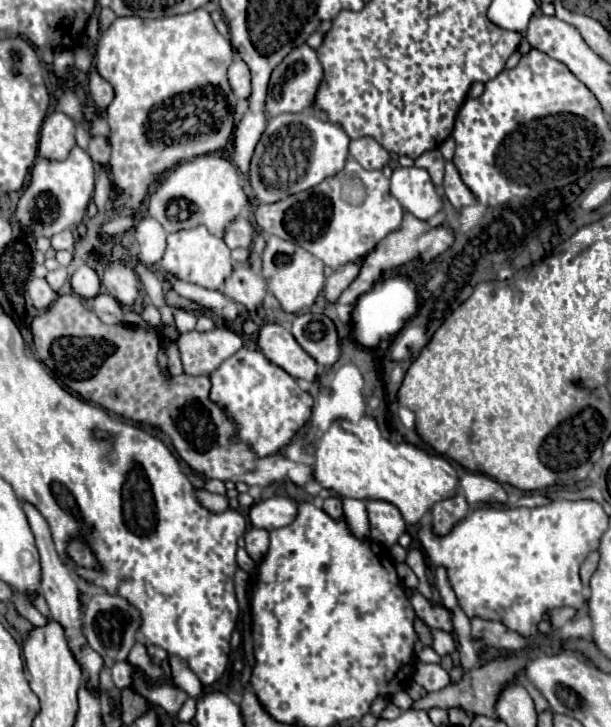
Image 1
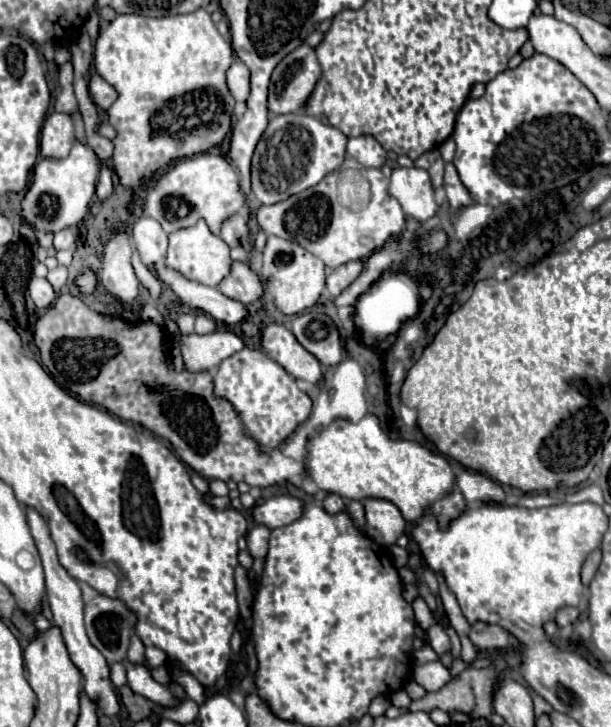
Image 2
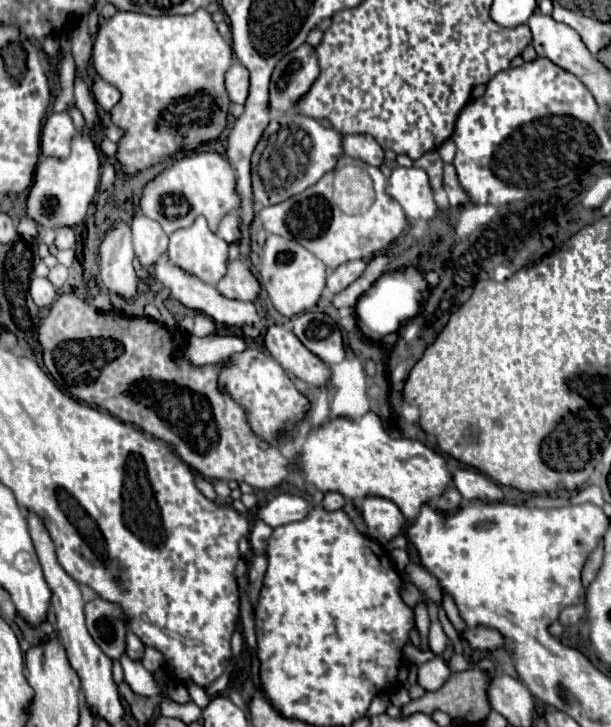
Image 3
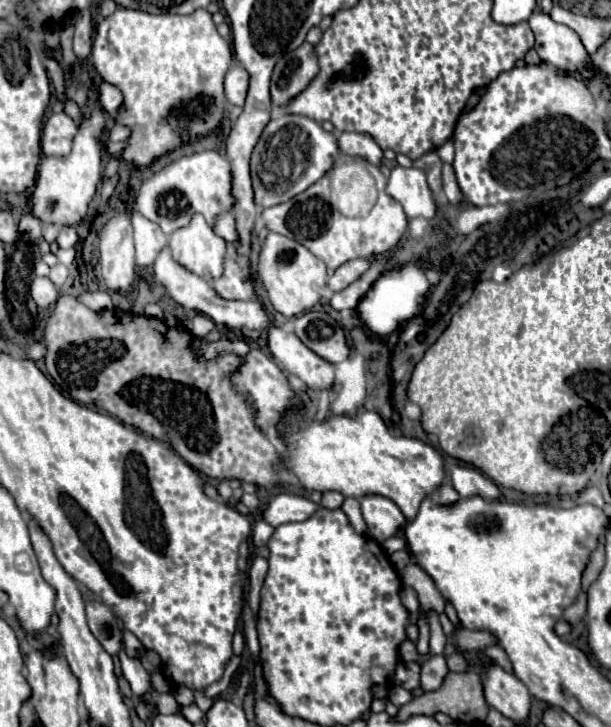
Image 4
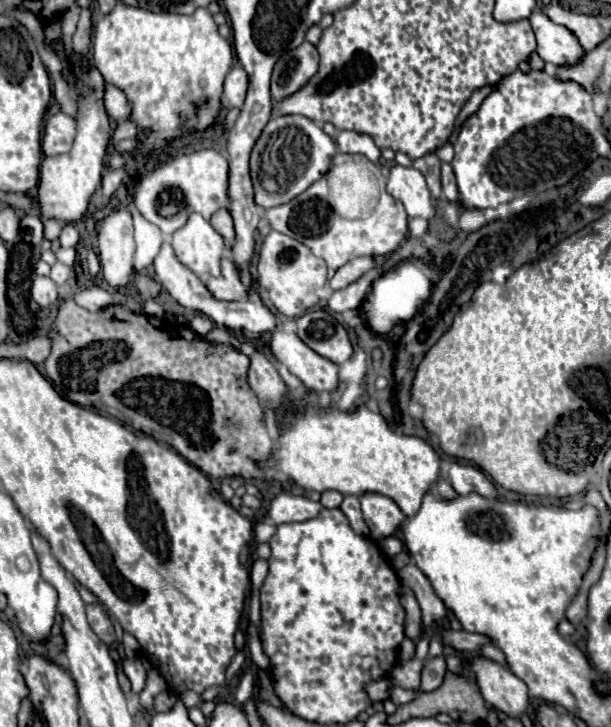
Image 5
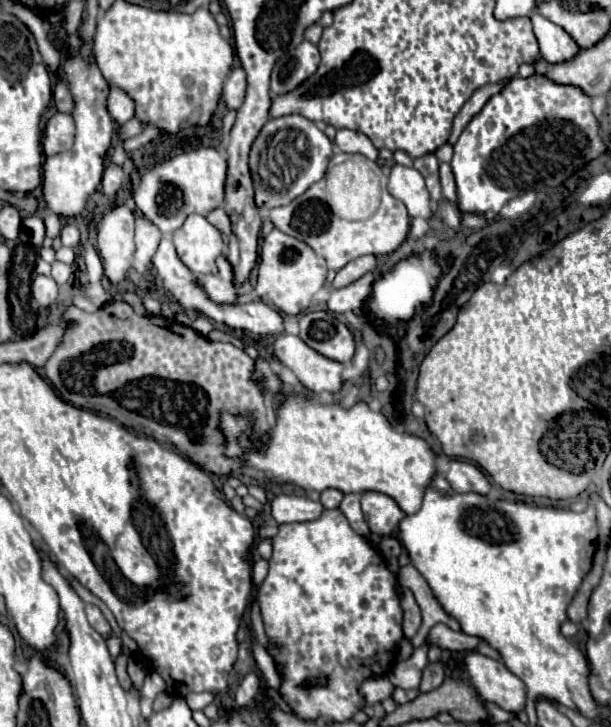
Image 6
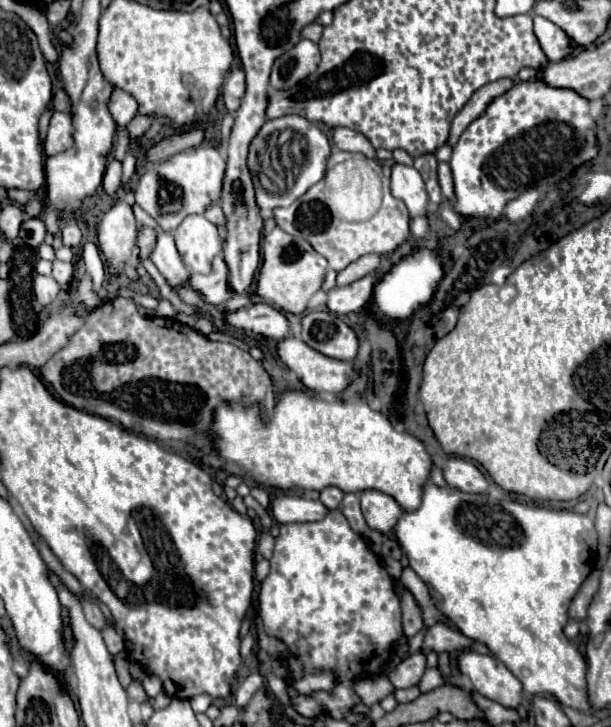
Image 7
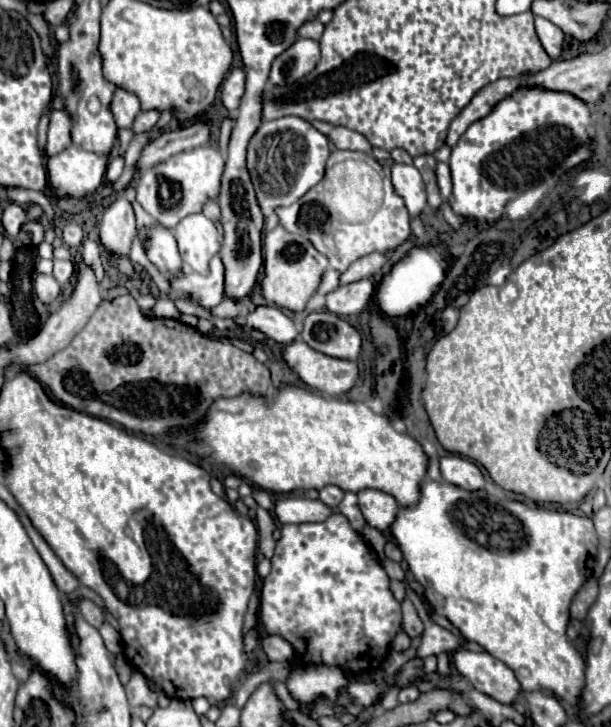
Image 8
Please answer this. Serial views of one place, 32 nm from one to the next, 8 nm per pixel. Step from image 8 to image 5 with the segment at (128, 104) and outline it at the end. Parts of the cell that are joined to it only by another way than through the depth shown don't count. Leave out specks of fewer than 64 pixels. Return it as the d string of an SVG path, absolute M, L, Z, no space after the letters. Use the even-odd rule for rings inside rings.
M106 84L104 88L104 108L116 122L126 120L130 114L130 106L124 92L112 84Z

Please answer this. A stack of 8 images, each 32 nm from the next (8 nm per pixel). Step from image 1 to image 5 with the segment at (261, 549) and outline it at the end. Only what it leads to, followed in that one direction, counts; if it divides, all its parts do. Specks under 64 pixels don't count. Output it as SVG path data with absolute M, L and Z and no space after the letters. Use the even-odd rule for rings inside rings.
M268 520L258 522L258 524L254 526L254 540L256 540L256 544L268 542L268 540L272 538L272 534L274 534L274 532L276 532L276 526L274 526L272 522L268 522Z

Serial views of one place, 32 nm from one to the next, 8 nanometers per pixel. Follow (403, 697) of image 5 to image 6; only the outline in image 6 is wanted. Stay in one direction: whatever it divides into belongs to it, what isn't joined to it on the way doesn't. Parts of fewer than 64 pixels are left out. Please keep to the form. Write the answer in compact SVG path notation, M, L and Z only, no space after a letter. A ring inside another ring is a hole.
M394 688L392 698L396 704L406 704L418 696L418 690L404 690L404 688Z

